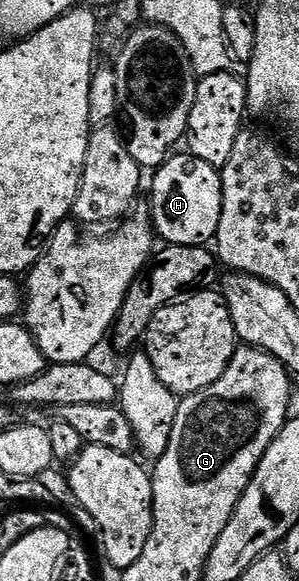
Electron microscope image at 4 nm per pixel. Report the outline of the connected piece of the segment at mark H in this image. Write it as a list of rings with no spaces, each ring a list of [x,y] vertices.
[[[190,154],[172,155],[160,168],[154,169],[151,180],[152,225],[167,244],[202,244],[214,241],[221,222],[223,177],[220,169],[201,162]]]

